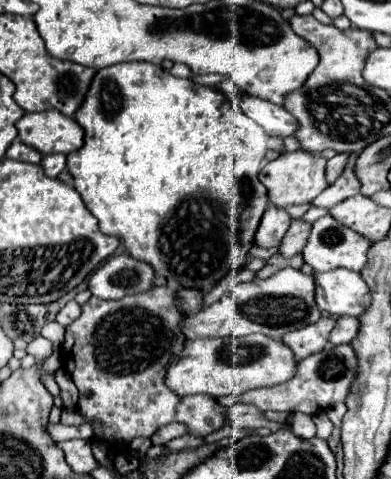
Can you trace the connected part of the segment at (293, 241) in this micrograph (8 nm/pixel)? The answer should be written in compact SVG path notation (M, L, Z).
M302 218L292 220L292 224L290 224L290 228L288 228L288 234L284 236L284 240L282 240L282 244L280 244L280 254L284 254L284 256L290 258L290 256L294 256L296 252L300 252L300 250L304 248L306 240L308 240L310 230L312 230L312 224L310 224L310 222L306 222L306 220L302 220Z

